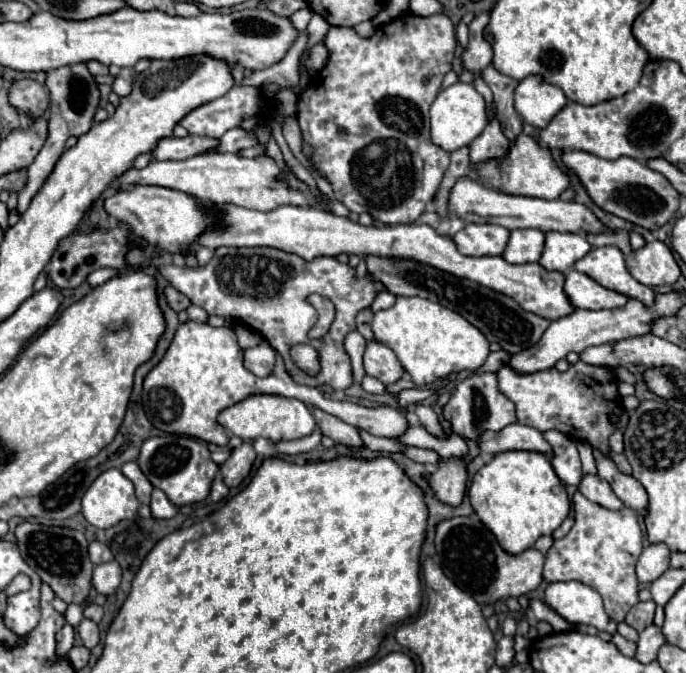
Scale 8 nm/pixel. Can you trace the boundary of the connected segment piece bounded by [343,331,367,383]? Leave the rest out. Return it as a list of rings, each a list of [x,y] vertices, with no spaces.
[[[351,331],[345,341],[343,341],[343,347],[345,347],[345,353],[349,355],[351,359],[351,365],[353,365],[353,379],[357,383],[361,383],[361,379],[365,377],[365,369],[363,369],[363,351],[365,351],[365,337],[359,333],[359,331]]]

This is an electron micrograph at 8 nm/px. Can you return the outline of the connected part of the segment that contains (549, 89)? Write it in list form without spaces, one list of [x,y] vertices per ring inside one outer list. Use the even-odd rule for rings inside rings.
[[[531,75],[515,89],[515,111],[521,119],[537,129],[549,125],[549,121],[567,103],[565,93],[557,85],[545,83],[539,75]]]

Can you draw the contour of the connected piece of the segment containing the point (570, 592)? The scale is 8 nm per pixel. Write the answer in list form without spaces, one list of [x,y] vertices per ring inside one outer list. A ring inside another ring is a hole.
[[[579,581],[549,583],[545,589],[545,603],[571,625],[593,625],[599,631],[617,631],[617,623],[605,613],[599,593]]]

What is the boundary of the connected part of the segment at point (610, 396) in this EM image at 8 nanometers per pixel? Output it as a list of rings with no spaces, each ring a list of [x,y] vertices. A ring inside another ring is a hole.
[[[579,361],[571,365],[565,373],[557,369],[545,369],[521,375],[513,367],[503,365],[495,375],[499,391],[515,403],[517,419],[523,425],[531,425],[539,431],[557,429],[569,437],[587,441],[605,453],[609,453],[607,439],[617,429],[611,423],[611,415],[619,413],[621,415],[619,427],[627,425],[627,413],[621,409],[617,381],[605,367],[595,367]]]

